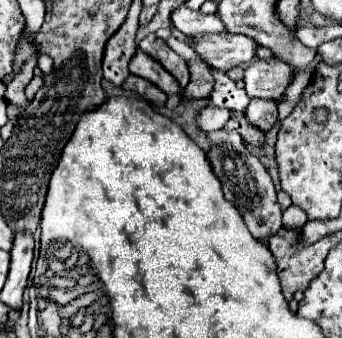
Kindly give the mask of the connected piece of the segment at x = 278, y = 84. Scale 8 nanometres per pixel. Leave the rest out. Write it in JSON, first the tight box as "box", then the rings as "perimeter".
{"box":[243,57,293,99],"perimeter":[[[275,57],[271,61],[253,61],[245,69],[243,81],[249,97],[281,99],[291,77],[293,77],[291,67]]]}

